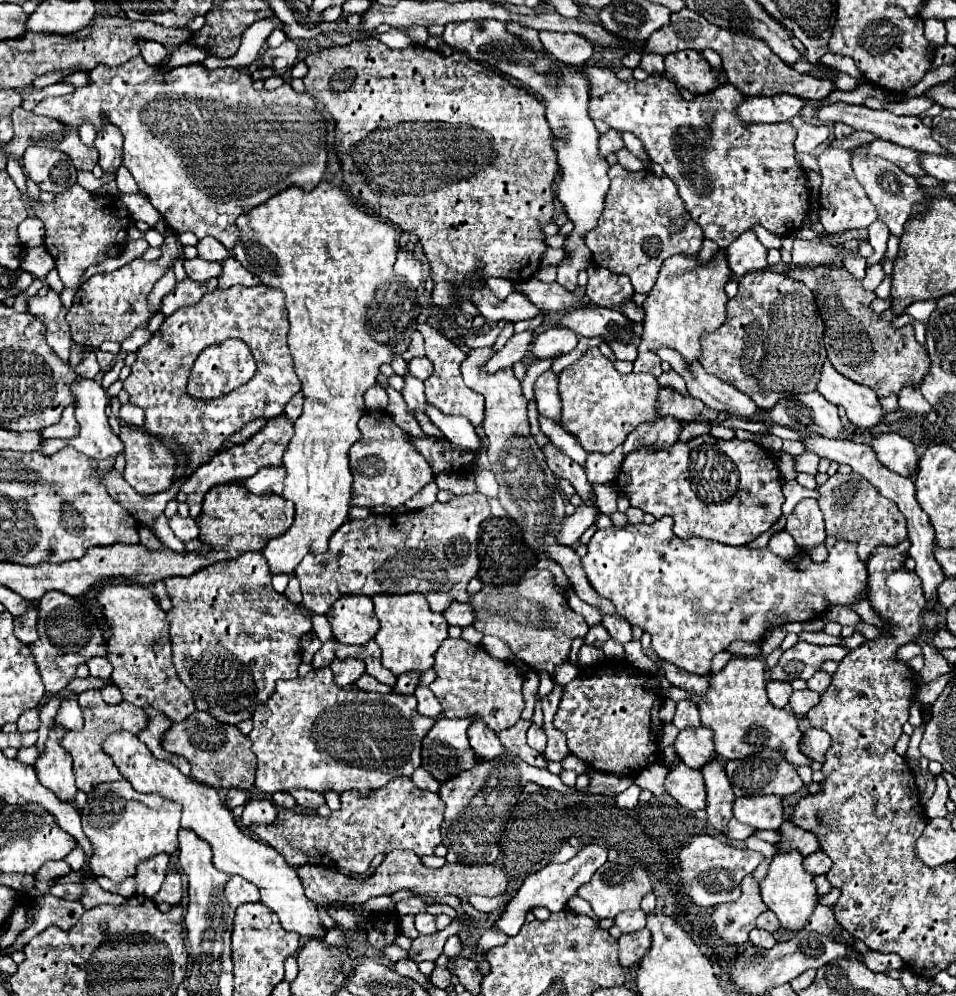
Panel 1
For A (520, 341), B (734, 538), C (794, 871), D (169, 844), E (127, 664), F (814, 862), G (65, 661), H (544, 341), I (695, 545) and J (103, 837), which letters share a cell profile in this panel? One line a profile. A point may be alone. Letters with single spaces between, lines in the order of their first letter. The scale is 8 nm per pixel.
A
B
C
D J
E
F
G
H
I

